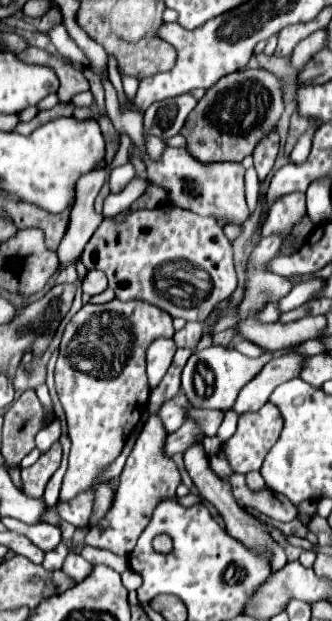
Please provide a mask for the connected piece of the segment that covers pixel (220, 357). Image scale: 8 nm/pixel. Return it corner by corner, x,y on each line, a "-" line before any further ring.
212,344
210,348
198,350
188,358
188,362
182,370
182,392
188,396
188,402
192,404
192,408
230,410
232,404
236,402
236,396
242,390
242,386
248,384
260,372
260,368
264,368
264,364
268,360
272,360
274,356
284,354
284,352
288,352
288,350
272,352
272,354
260,356
260,358
246,358
236,348

